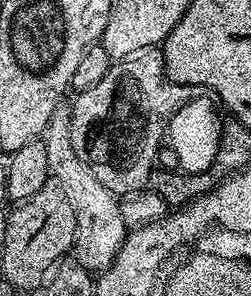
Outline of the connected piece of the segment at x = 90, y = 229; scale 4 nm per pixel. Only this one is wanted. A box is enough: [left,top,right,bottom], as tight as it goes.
[42,106,128,274]

